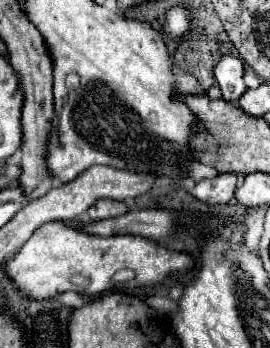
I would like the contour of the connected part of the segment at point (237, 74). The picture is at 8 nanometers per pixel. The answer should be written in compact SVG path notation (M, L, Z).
M223 56L215 66L215 78L221 86L223 100L237 102L241 94L247 90L243 82L243 62L235 56Z

